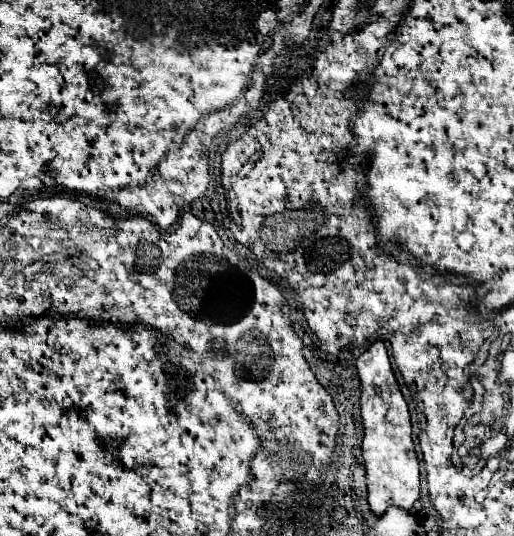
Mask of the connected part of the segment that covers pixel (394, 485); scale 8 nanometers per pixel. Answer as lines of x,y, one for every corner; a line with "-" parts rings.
378,339
362,353
356,361
360,377
360,405
364,419
364,441
362,455
366,463
366,483
368,483
368,503
376,515
384,515
390,505
402,509
412,509
420,497
420,471
418,459
410,435
410,413
408,405
396,383
388,353
384,343

